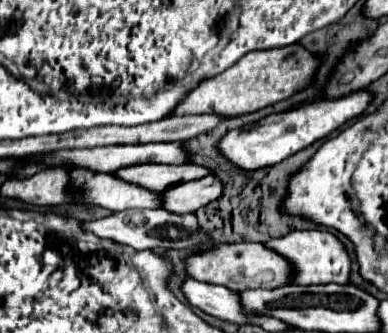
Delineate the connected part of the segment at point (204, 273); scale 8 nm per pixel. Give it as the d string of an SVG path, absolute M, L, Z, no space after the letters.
M250 242L214 246L212 250L206 250L202 254L188 258L186 270L188 270L188 276L194 280L208 282L208 284L220 284L236 292L254 290L254 288L274 290L280 286L288 286L292 284L292 278L296 272L292 262L288 262L284 256L276 254L274 250L268 250L264 244L250 244Z

